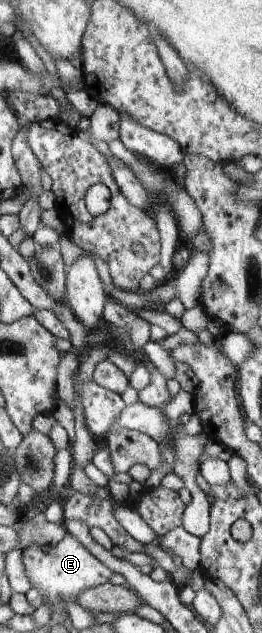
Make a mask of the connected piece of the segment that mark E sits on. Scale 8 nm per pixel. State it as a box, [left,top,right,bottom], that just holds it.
[23,533,114,616]

